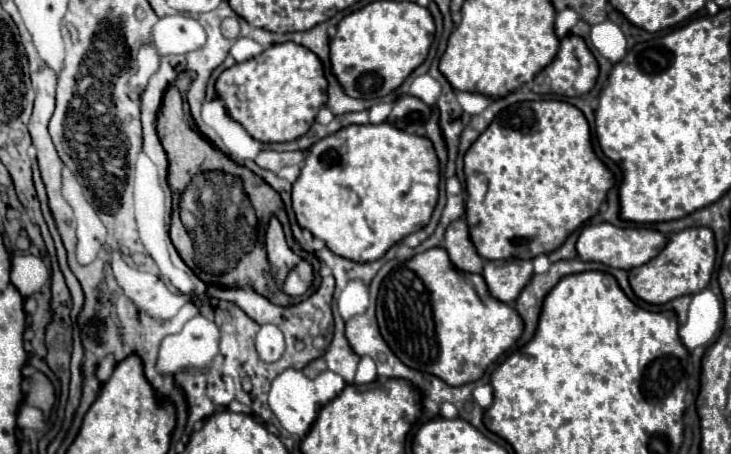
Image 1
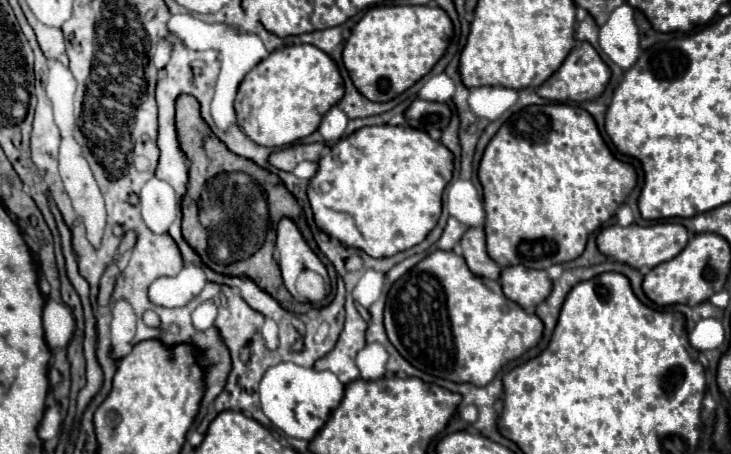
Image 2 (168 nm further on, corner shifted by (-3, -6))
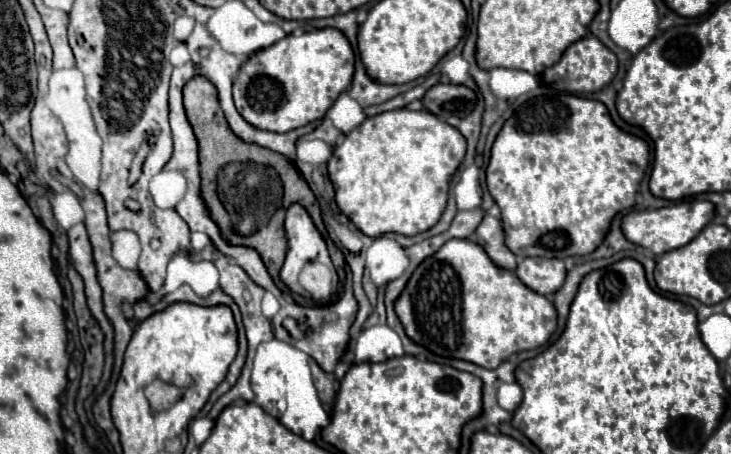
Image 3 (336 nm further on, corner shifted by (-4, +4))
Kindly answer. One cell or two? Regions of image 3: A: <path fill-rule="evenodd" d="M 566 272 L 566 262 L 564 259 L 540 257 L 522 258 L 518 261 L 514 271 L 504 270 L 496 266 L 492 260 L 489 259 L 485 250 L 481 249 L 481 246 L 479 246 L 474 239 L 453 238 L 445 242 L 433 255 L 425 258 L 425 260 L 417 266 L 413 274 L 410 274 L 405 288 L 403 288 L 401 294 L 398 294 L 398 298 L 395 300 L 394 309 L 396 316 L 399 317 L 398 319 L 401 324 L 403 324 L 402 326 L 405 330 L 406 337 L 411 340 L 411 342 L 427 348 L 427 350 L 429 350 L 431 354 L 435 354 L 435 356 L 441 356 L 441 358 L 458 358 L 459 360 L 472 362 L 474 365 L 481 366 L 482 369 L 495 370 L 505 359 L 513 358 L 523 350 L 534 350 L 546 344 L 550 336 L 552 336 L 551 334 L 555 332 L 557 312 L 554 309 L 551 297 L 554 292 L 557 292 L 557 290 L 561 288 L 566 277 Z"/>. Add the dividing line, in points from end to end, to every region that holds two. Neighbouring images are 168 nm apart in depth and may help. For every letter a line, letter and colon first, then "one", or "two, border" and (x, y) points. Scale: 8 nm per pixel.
A: two, border (514, 271), (529, 288), (536, 293), (550, 298)

